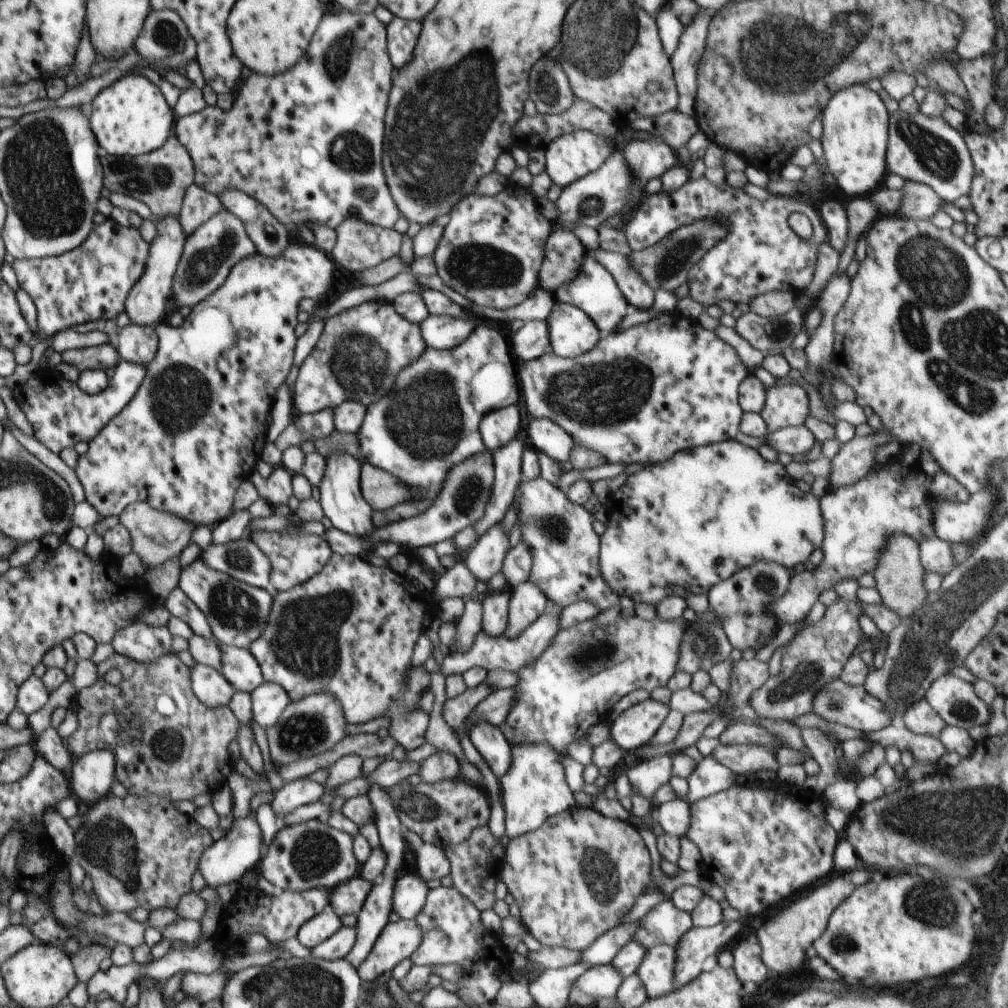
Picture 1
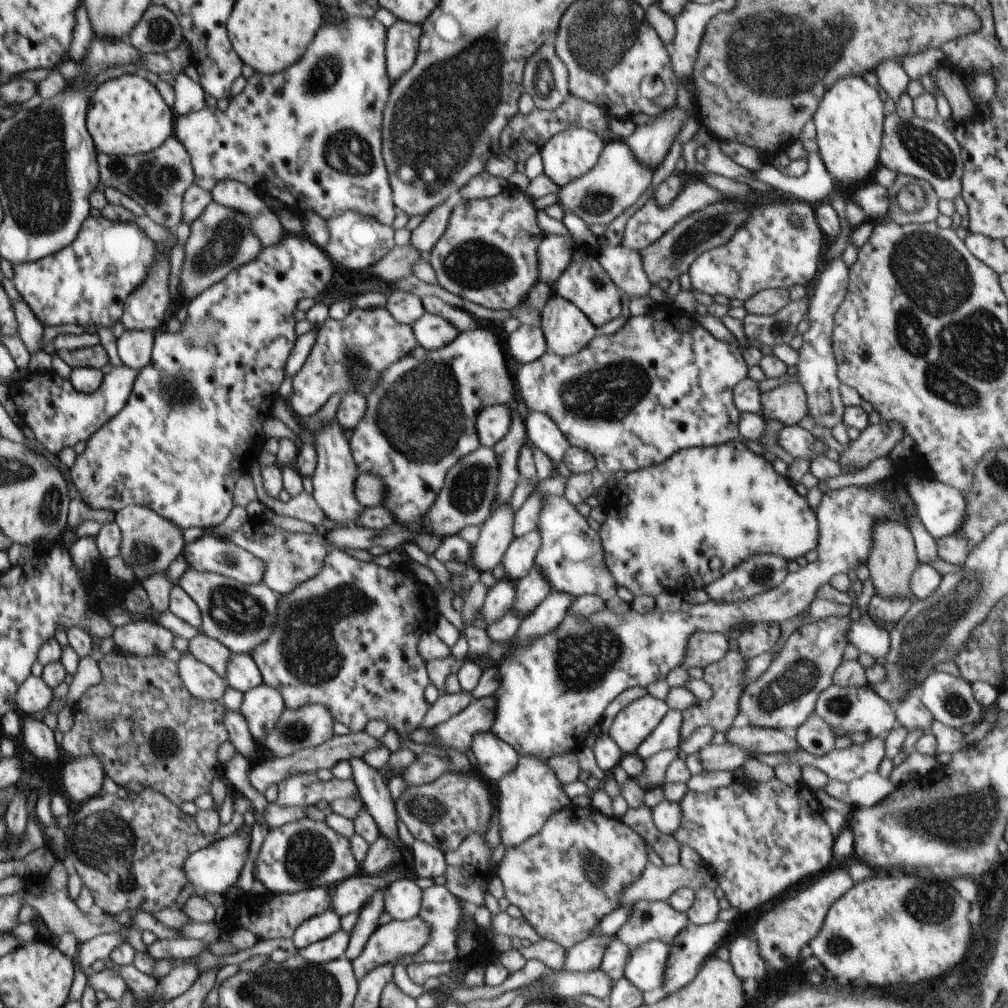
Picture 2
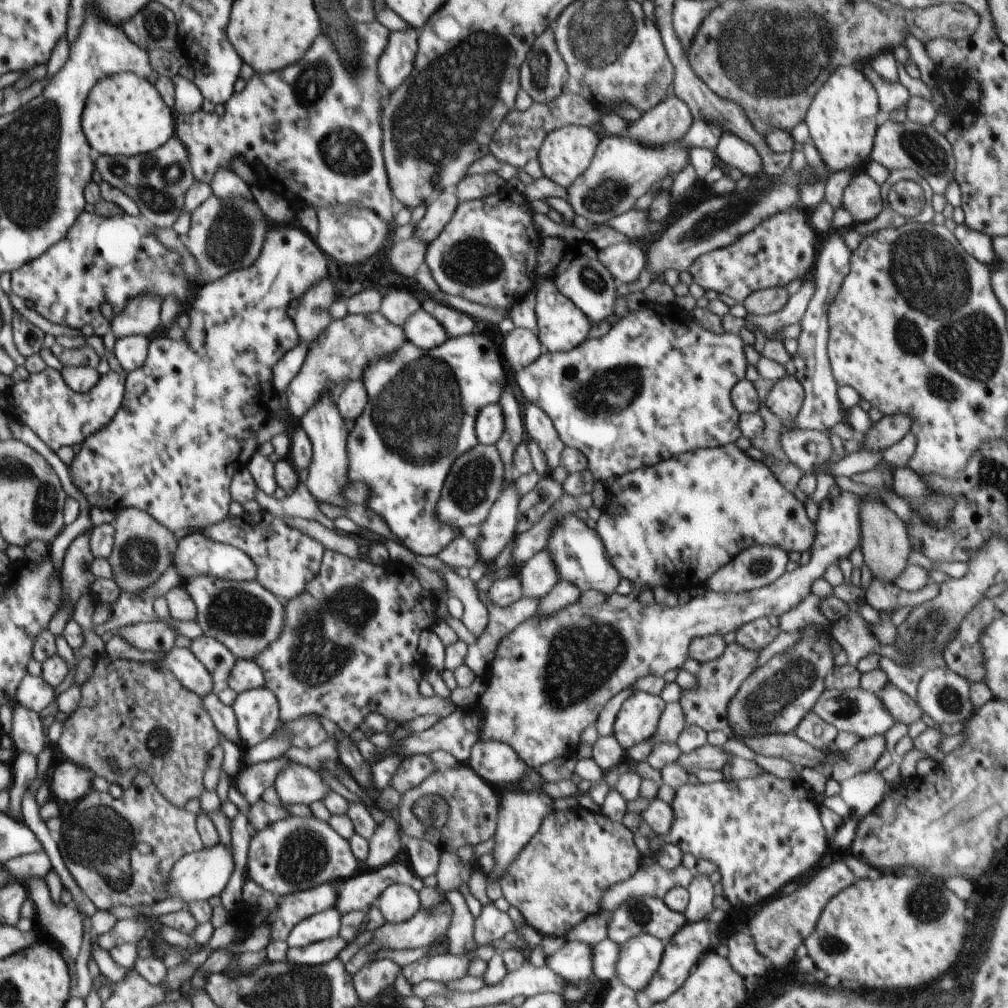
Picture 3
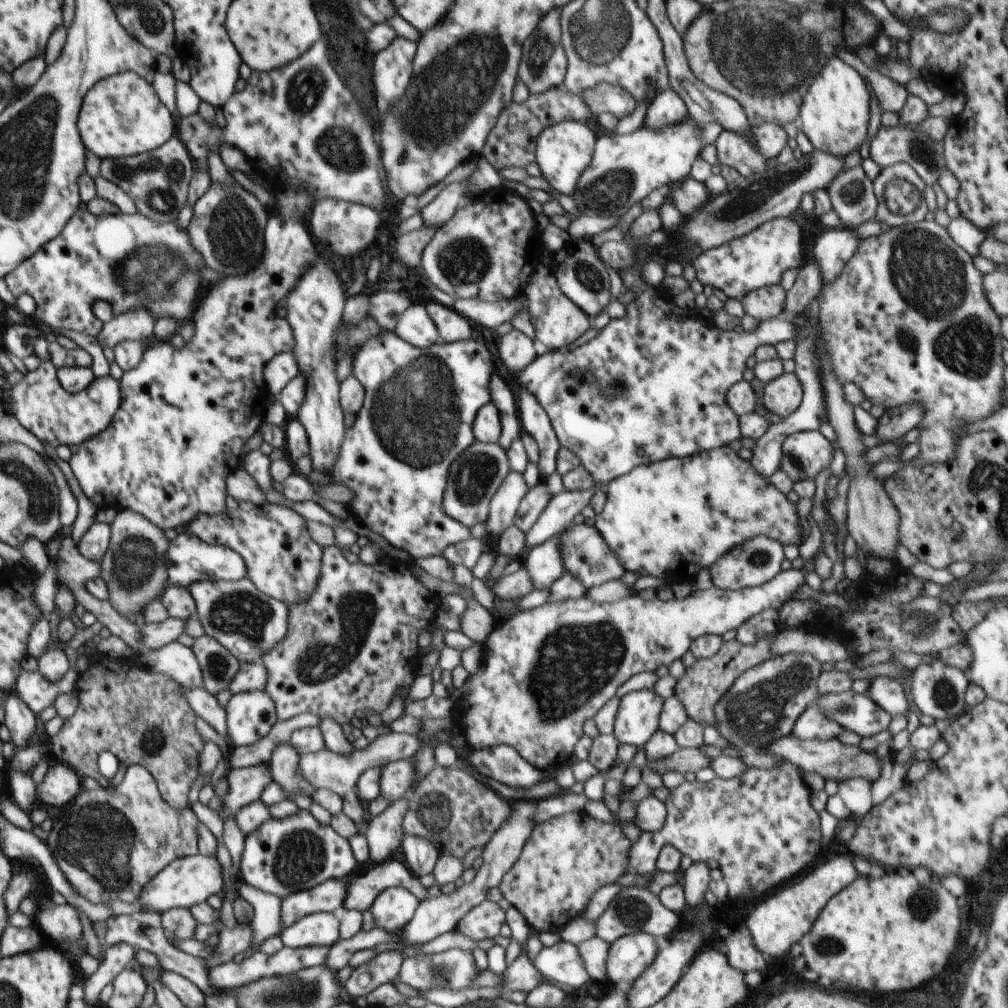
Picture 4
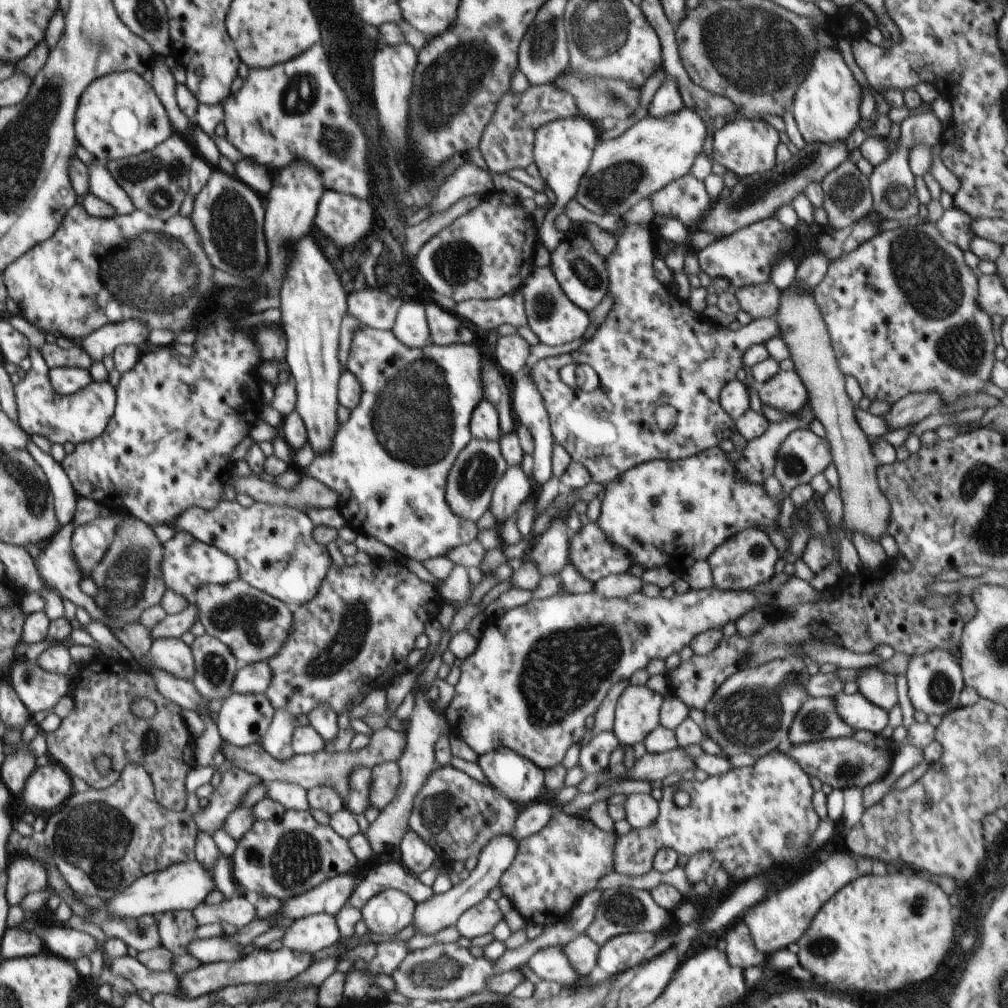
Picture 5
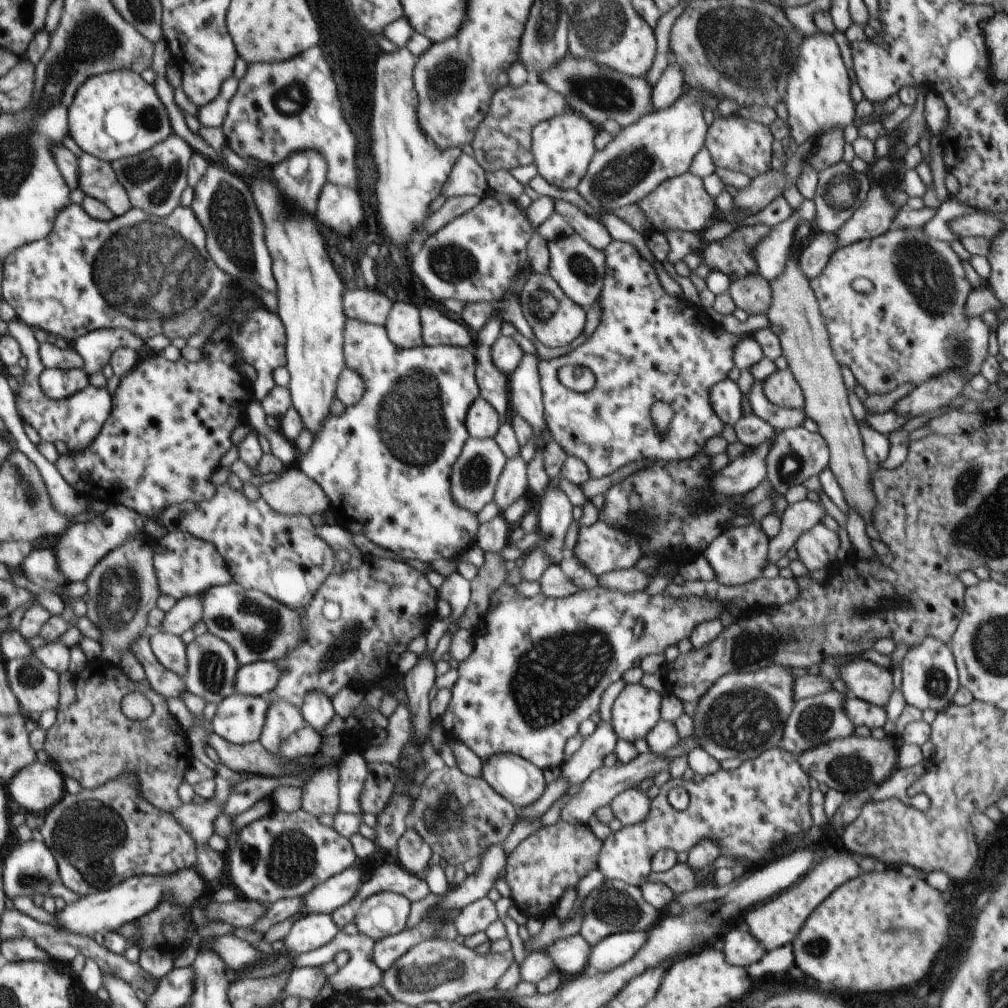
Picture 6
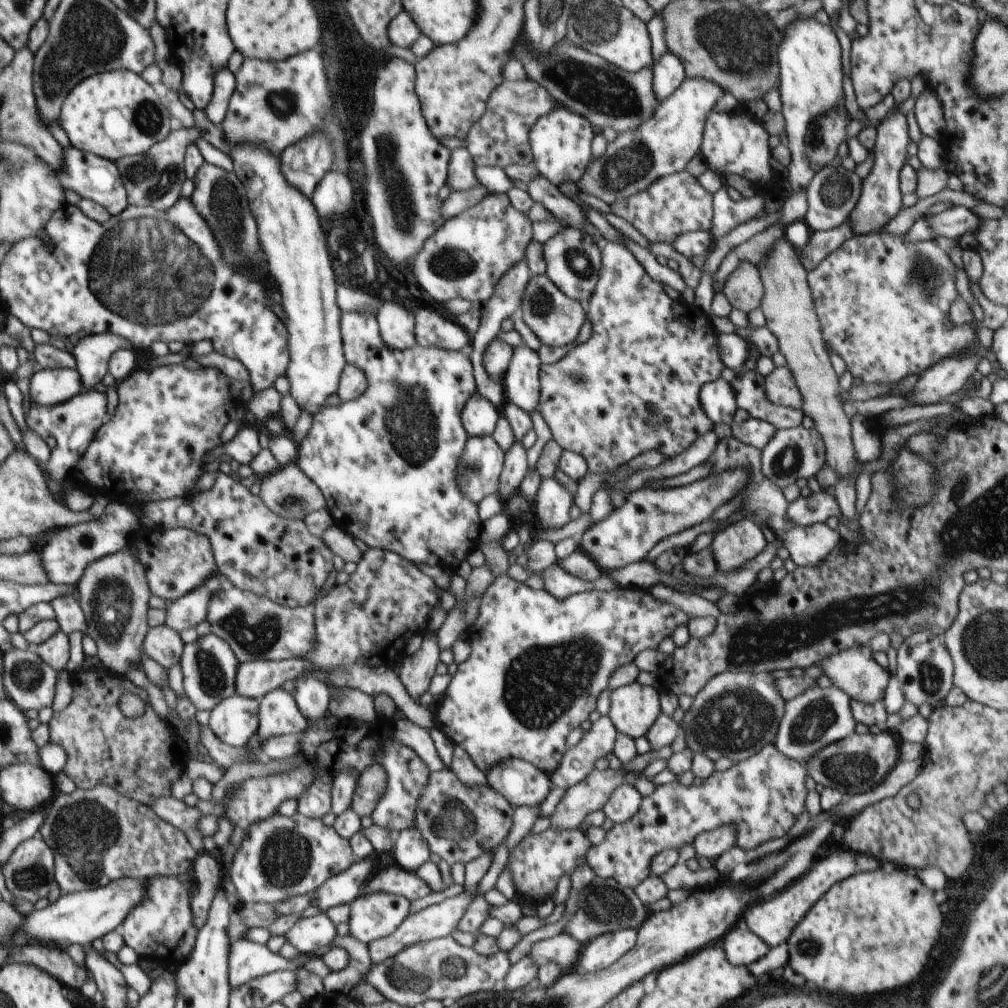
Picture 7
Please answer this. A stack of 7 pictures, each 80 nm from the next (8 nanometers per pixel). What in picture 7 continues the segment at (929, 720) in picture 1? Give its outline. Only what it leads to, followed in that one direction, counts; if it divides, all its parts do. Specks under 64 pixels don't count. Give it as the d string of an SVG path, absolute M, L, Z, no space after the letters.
M869 645L834 653L828 659L821 661L820 665L824 669L824 675L828 676L841 691L846 692L850 699L866 704L883 700L891 676L887 669L877 663L875 652Z

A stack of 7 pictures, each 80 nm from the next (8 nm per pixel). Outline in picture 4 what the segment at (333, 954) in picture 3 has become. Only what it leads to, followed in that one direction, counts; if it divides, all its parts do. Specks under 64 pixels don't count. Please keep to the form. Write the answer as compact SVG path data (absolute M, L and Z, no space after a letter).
M311 946L302 948L284 947L276 955L268 956L263 952L256 951L252 957L246 958L237 964L230 961L217 967L208 969L211 981L219 988L224 990L232 990L236 987L250 984L255 980L260 980L260 977L271 977L274 975L289 975L290 973L304 972L311 970L313 967L324 965L327 962L330 947L326 946Z

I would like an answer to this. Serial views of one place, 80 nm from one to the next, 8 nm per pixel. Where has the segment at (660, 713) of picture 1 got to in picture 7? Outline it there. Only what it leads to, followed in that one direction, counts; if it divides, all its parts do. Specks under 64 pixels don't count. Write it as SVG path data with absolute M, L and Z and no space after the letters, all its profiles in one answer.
M635 681L610 692L610 721L617 732L634 740L648 733L660 712L659 692L652 686Z

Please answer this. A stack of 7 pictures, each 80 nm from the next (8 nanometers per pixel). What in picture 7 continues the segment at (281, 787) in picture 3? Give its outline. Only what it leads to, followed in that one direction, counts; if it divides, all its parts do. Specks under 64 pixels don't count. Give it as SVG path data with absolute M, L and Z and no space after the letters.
M283 687L268 692L258 700L258 738L260 742L272 738L299 734L308 728L306 718L300 713L293 694Z

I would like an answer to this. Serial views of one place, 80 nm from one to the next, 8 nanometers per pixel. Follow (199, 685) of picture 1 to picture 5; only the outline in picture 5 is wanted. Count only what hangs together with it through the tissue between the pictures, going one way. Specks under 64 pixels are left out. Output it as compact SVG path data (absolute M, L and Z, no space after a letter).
M156 639L151 644L149 660L138 664L146 671L152 664L156 669L187 681L192 681L196 672L191 648L182 639Z

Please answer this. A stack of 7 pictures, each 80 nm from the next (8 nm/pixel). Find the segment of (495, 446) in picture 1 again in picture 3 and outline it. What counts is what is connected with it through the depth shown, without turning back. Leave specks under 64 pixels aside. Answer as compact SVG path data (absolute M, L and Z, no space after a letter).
M498 403L486 405L475 420L475 433L479 444L495 445L504 432L505 420Z

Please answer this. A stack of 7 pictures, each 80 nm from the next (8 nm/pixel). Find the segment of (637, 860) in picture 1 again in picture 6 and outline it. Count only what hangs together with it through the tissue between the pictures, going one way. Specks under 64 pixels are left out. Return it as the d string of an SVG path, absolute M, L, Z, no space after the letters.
M559 819L553 826L542 827L530 834L528 838L522 840L512 853L507 856L506 869L502 877L510 887L511 898L514 904L520 907L520 910L529 918L544 920L555 914L555 908L566 892L566 888L576 888L580 882L590 872L598 869L598 856L602 850L604 841L594 836L594 832L588 828L588 825L568 824Z

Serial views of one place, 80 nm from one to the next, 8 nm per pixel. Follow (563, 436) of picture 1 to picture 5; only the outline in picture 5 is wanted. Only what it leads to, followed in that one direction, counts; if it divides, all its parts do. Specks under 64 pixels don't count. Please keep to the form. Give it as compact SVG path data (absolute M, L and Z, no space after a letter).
M527 370L522 372L519 376L515 376L515 379L514 392L511 395L513 412L518 422L517 424L524 425L532 435L535 447L531 456L533 458L533 473L530 479L534 487L541 488L553 476L552 457L556 442L551 431L551 424L542 395L532 382L529 372Z

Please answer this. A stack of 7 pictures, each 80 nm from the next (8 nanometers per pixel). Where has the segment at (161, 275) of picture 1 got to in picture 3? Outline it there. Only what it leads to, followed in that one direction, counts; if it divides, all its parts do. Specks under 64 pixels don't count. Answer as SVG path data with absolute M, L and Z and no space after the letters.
M142 293L125 304L125 307L120 313L115 314L111 320L111 328L114 331L116 338L130 335L150 336L156 330L160 329L160 307L163 299L156 294Z

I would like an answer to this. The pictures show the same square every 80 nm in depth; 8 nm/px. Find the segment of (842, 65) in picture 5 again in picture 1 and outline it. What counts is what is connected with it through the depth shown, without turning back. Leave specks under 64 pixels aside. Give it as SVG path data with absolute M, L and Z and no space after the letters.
M866 84L840 89L828 101L820 117L823 134L823 161L834 178L838 193L855 197L872 194L888 174L886 166L889 141L889 114L884 102Z

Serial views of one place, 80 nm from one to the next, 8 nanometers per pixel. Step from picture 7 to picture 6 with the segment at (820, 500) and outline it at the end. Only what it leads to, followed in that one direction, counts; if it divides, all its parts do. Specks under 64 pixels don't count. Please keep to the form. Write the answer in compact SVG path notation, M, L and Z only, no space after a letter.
M809 499L789 504L782 513L782 527L777 536L769 539L769 562L776 564L786 553L802 533L822 522L825 514L822 504L816 504Z

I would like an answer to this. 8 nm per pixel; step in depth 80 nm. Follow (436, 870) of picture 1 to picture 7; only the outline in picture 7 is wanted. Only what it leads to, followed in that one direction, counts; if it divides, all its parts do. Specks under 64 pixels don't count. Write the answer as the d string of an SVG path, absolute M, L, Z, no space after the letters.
M418 828L402 830L393 837L392 855L399 867L415 872L422 864L430 861L431 848Z

